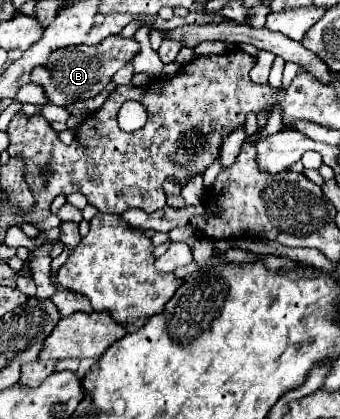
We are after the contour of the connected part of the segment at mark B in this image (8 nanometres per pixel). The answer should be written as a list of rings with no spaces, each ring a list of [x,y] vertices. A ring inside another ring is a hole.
[[[118,35],[100,41],[98,45],[70,45],[50,53],[48,65],[40,65],[32,71],[30,81],[40,85],[48,97],[48,103],[66,107],[76,101],[96,97],[112,81],[114,73],[126,65],[134,53],[140,51],[140,45],[134,39],[122,39]]]

